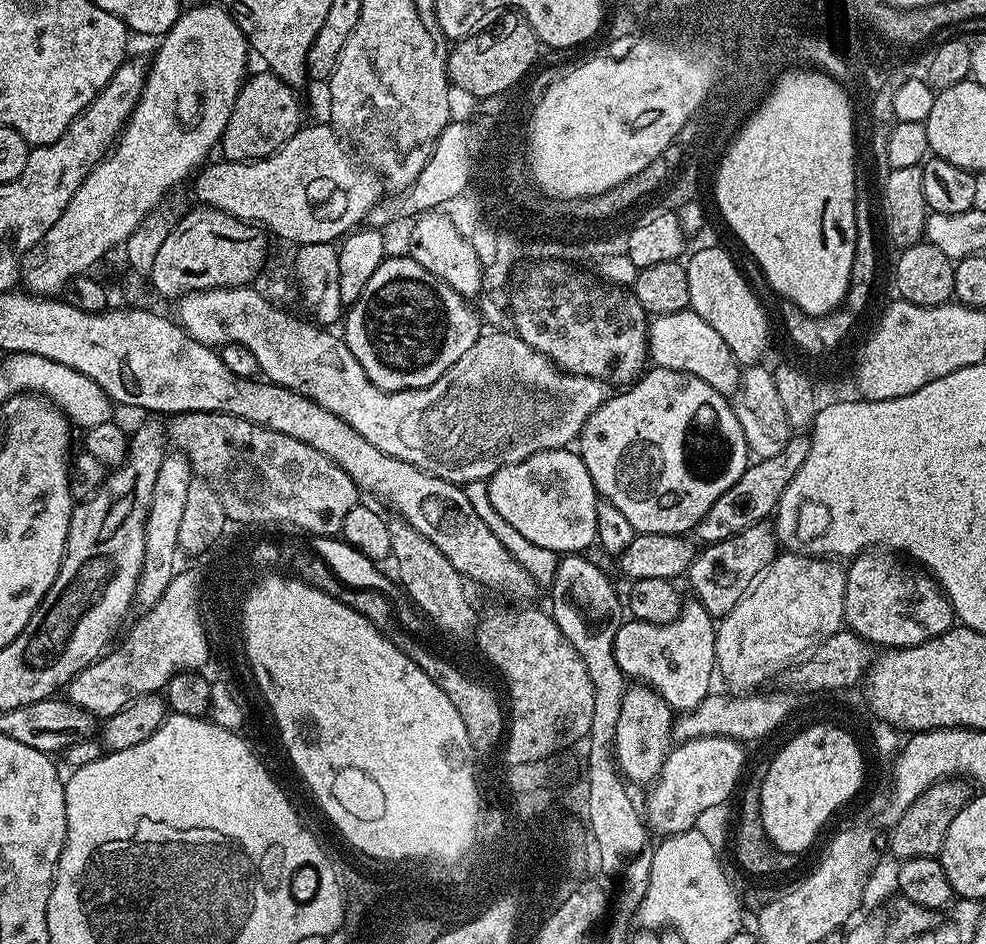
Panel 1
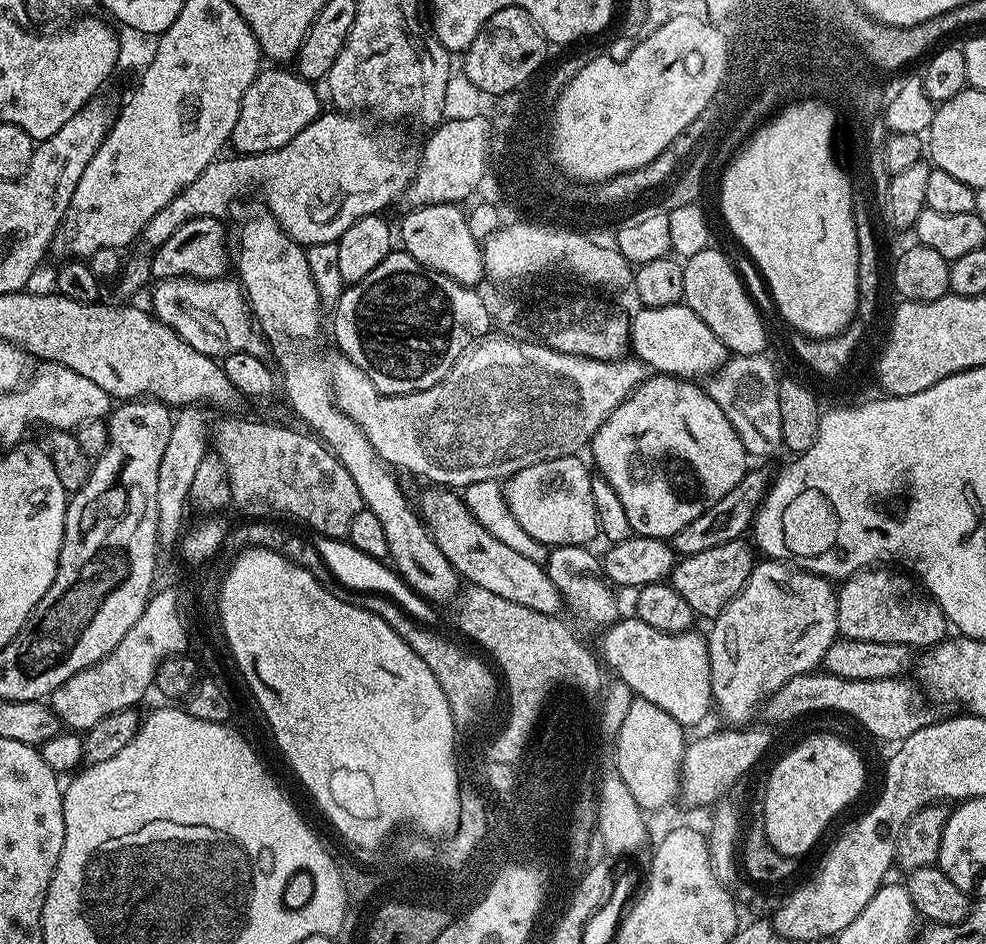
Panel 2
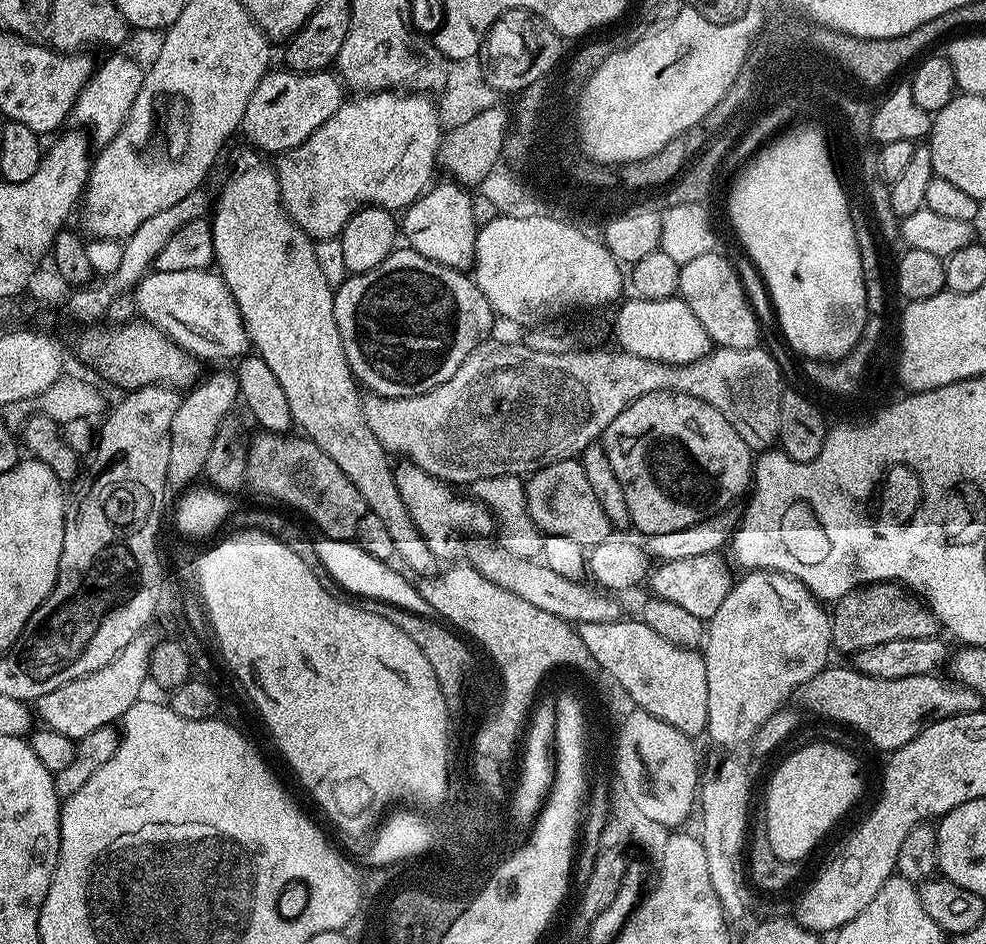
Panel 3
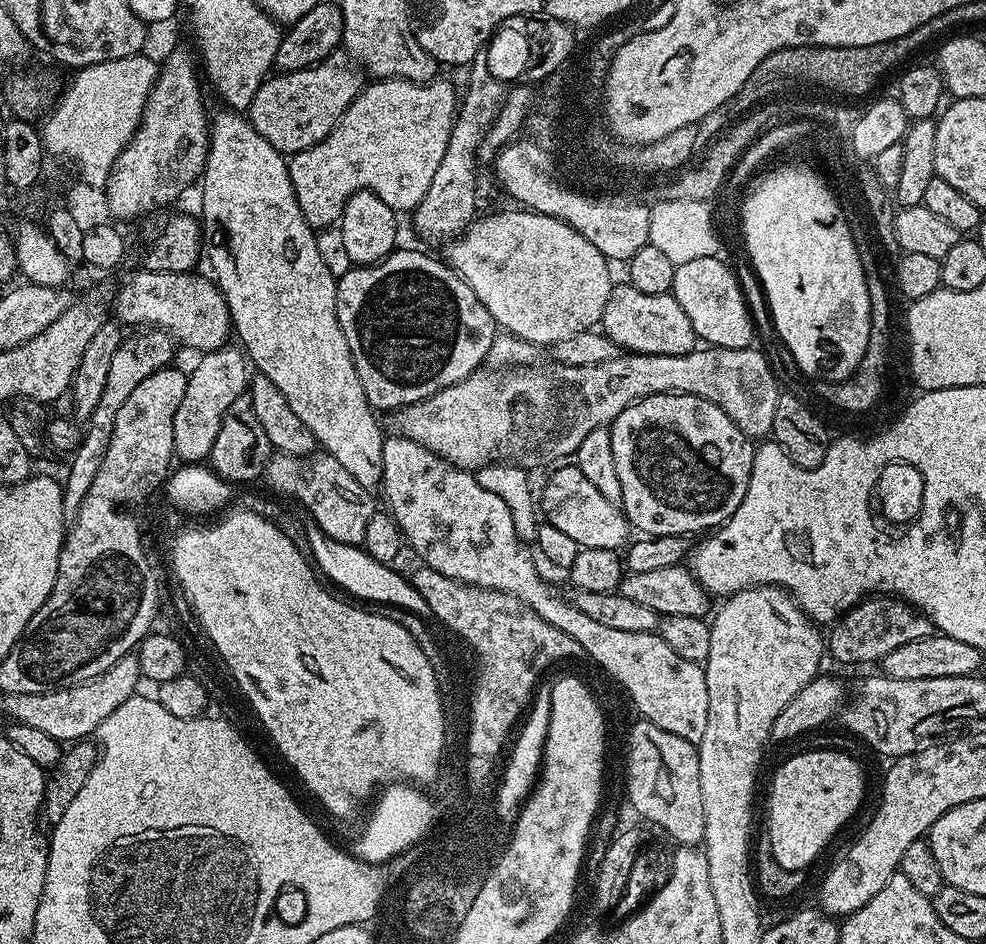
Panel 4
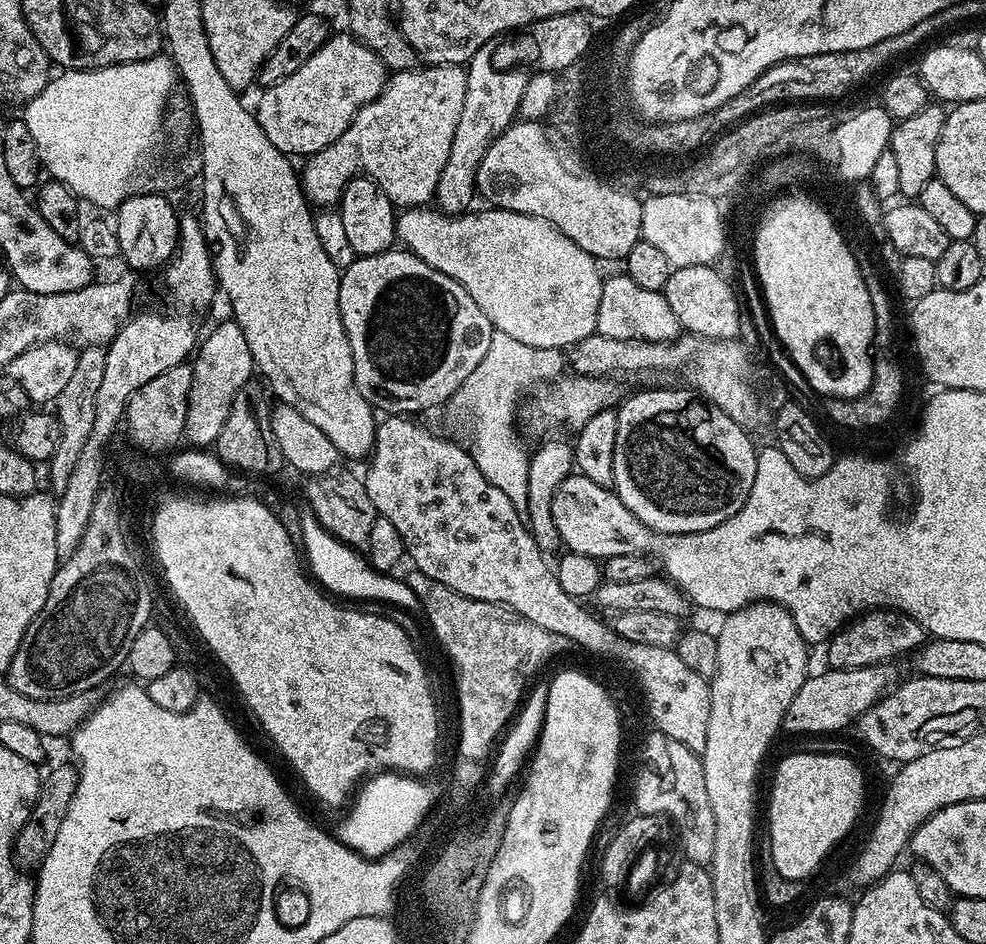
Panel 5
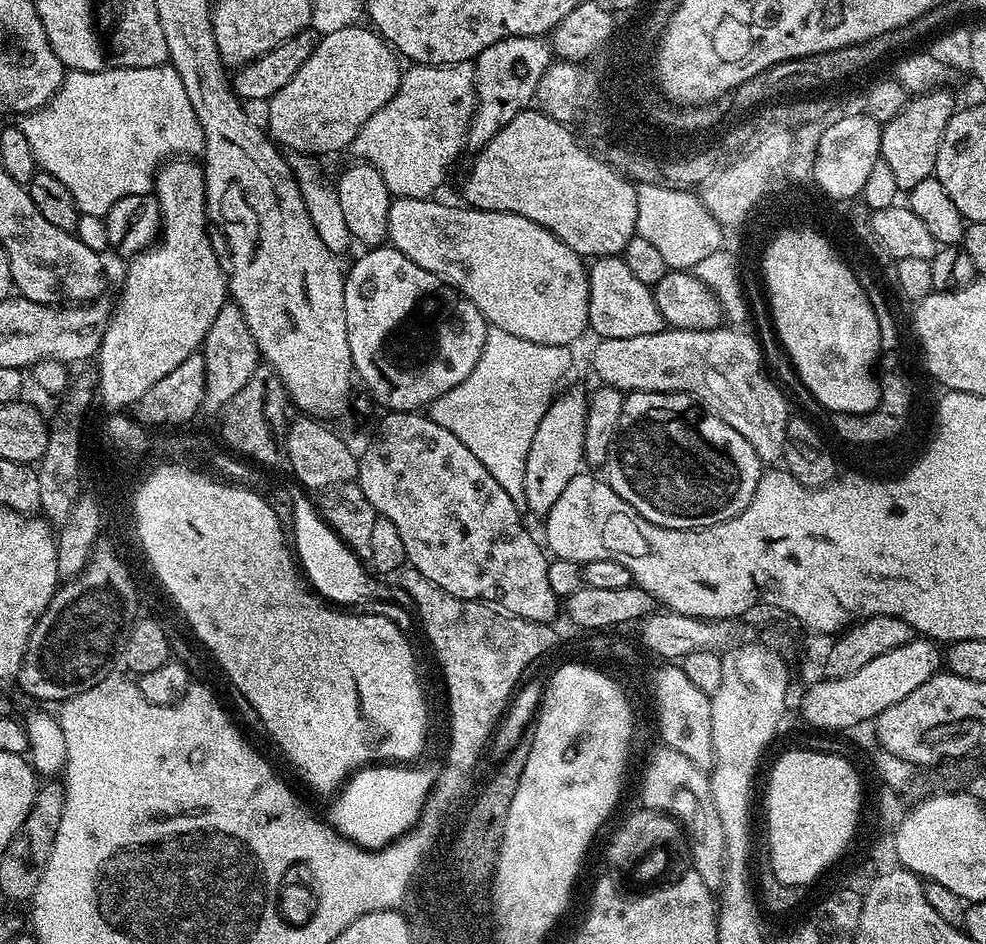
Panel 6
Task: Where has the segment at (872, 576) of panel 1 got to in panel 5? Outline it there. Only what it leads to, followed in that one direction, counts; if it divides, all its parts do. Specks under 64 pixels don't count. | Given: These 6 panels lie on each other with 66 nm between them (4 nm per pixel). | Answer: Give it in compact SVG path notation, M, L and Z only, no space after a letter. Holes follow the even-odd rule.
M877 608L855 617L839 632L832 633L826 644L826 649L828 648L826 664L828 668L864 668L867 664L892 662L897 659L895 656L900 656L903 652L915 653L916 649L925 643L925 640L924 628L914 618L910 618L905 612L897 612L895 608Z

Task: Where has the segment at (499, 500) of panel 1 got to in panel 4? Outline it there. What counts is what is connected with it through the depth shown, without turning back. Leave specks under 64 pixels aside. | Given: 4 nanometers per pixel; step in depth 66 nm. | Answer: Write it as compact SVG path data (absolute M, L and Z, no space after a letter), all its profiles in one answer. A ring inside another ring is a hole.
M574 466L559 468L557 467L557 472L545 482L544 489L538 492L538 508L543 519L562 530L566 538L574 538L574 542L579 544L581 549L597 548L610 552L623 549L630 540L628 517L617 505L606 502L605 496L586 479L582 470Z

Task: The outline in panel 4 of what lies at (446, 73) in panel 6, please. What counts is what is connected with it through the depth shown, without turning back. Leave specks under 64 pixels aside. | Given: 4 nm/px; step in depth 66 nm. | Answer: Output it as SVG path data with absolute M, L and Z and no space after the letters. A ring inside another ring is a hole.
M437 78L427 84L378 79L368 83L361 87L354 102L350 102L334 130L330 130L322 142L291 153L288 160L288 173L298 206L313 230L333 227L344 213L348 199L358 191L378 194L378 198L398 214L411 213L422 198L426 198L430 181L434 179L438 166L442 166L442 154L446 154L446 142L450 142L450 130L458 111L458 92L452 89L451 82Z

